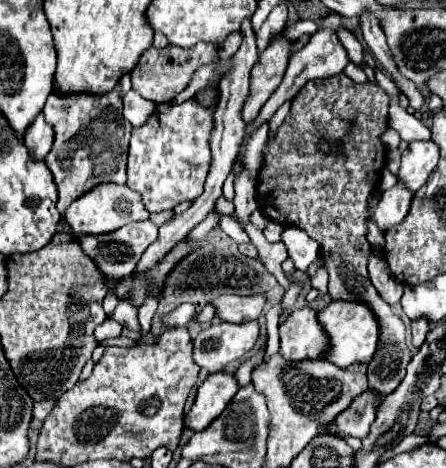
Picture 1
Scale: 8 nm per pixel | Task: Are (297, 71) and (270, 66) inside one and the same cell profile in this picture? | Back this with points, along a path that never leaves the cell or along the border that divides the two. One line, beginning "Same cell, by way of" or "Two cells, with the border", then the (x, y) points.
Two cells, with the border (246, 125), (253, 123), (263, 105), (265, 105), (269, 97), (283, 82), (284, 72), (287, 70), (290, 56), (294, 50)

